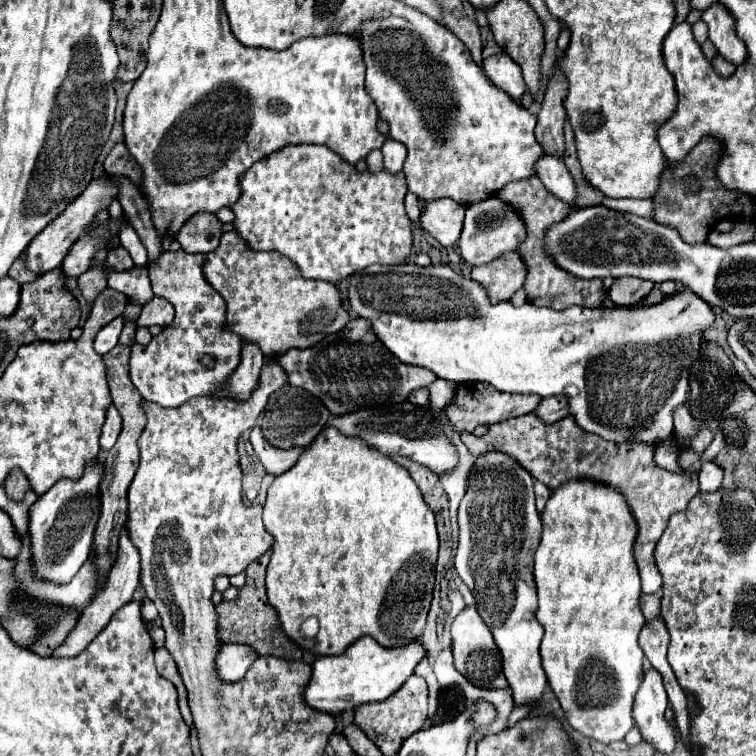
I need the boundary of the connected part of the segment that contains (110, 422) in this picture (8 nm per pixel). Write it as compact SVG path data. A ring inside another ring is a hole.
M109 405L106 419L103 424L103 435L101 435L101 449L103 449L103 451L109 451L109 449L115 445L115 441L117 441L117 437L119 437L121 428L121 415L117 413L117 409L115 409L113 405Z

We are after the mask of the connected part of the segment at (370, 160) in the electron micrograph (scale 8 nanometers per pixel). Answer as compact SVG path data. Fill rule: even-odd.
M379 149L371 151L371 153L367 155L365 163L367 163L367 171L369 171L369 173L379 173L379 171L383 171L383 155L381 155L381 151L379 151Z

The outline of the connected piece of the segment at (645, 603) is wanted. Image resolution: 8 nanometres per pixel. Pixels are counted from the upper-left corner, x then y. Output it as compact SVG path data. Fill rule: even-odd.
M641 595L641 611L645 619L657 619L661 615L661 595Z

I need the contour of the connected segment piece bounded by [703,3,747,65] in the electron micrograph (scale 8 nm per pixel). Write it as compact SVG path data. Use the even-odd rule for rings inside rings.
M711 3L703 13L703 21L709 25L709 39L713 41L717 51L735 65L743 63L747 49L735 33L735 19L731 17L731 13L721 3Z

